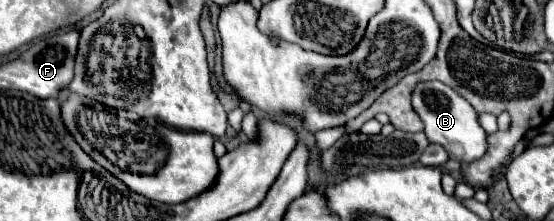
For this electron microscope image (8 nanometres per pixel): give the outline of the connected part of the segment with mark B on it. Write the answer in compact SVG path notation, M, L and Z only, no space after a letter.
M440 81L418 83L412 91L412 107L420 115L424 123L424 133L428 135L430 143L440 143L448 151L450 159L456 159L460 163L472 163L486 153L486 131L476 121L476 111L452 87Z

